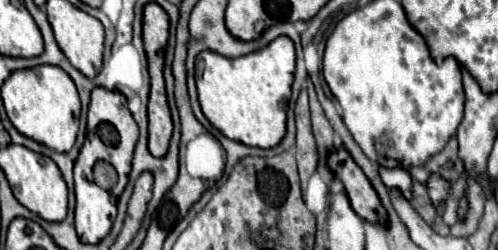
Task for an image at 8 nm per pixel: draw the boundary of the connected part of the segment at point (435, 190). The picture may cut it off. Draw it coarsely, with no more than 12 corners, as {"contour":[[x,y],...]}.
{"contour":[[439,176],[427,182],[433,204],[449,196],[449,184]]}

